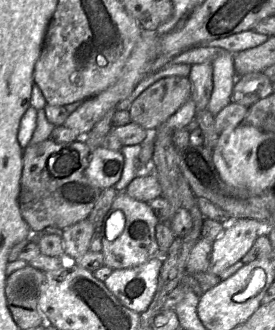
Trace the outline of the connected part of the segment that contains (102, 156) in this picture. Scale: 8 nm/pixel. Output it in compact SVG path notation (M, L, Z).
M102 146L91 151L85 170L87 178L100 189L114 187L120 180L125 159L121 151L114 151Z

